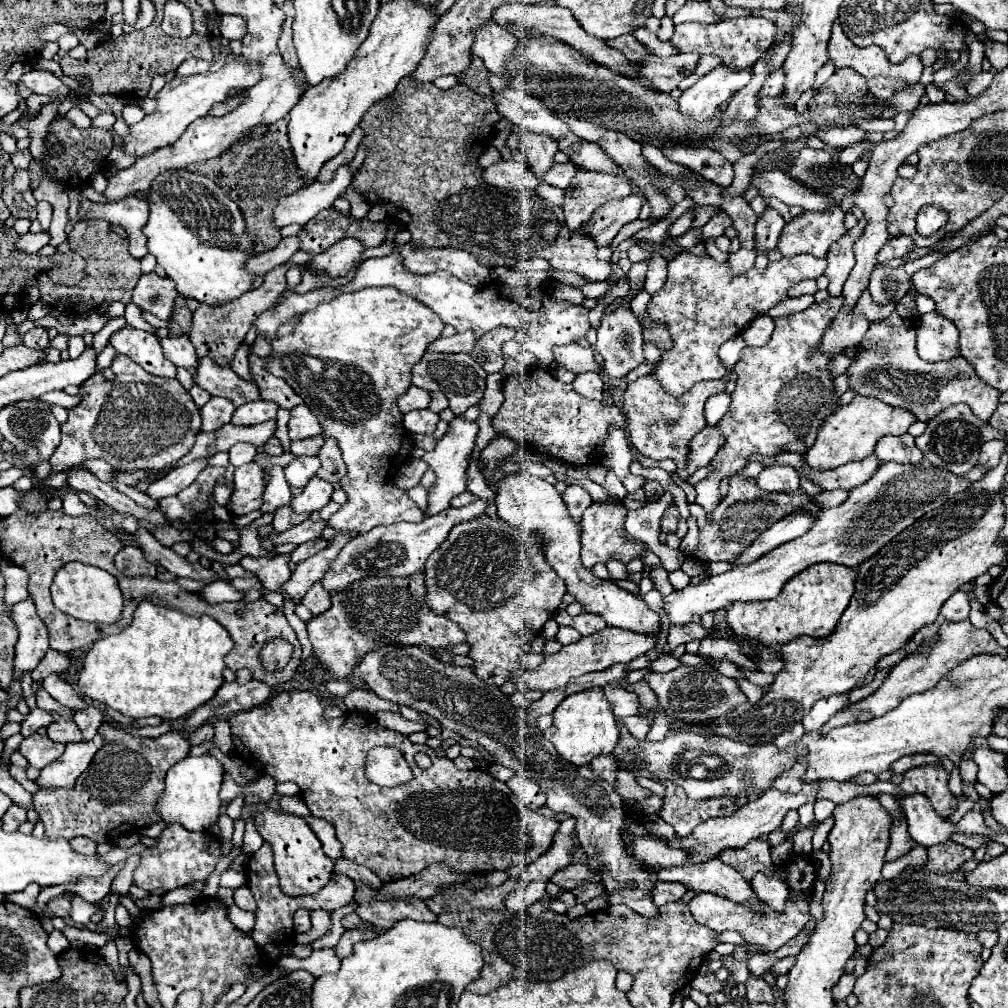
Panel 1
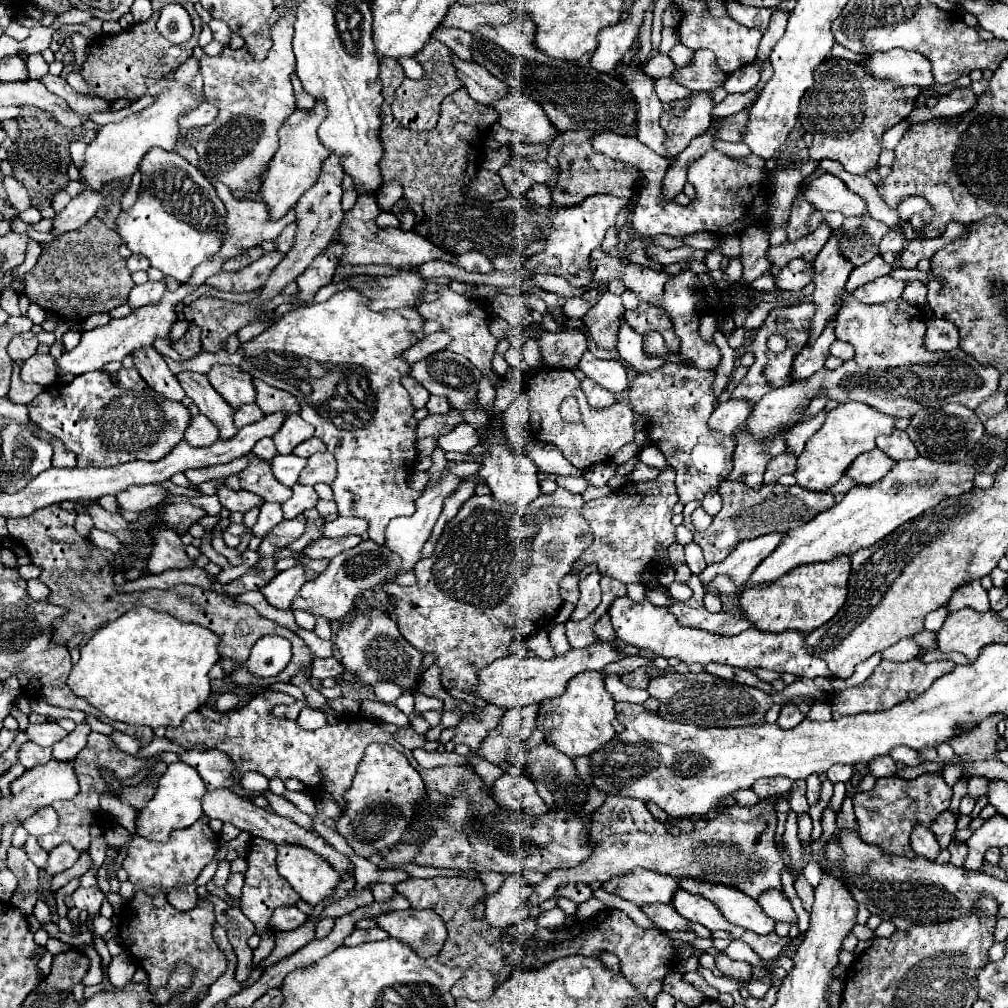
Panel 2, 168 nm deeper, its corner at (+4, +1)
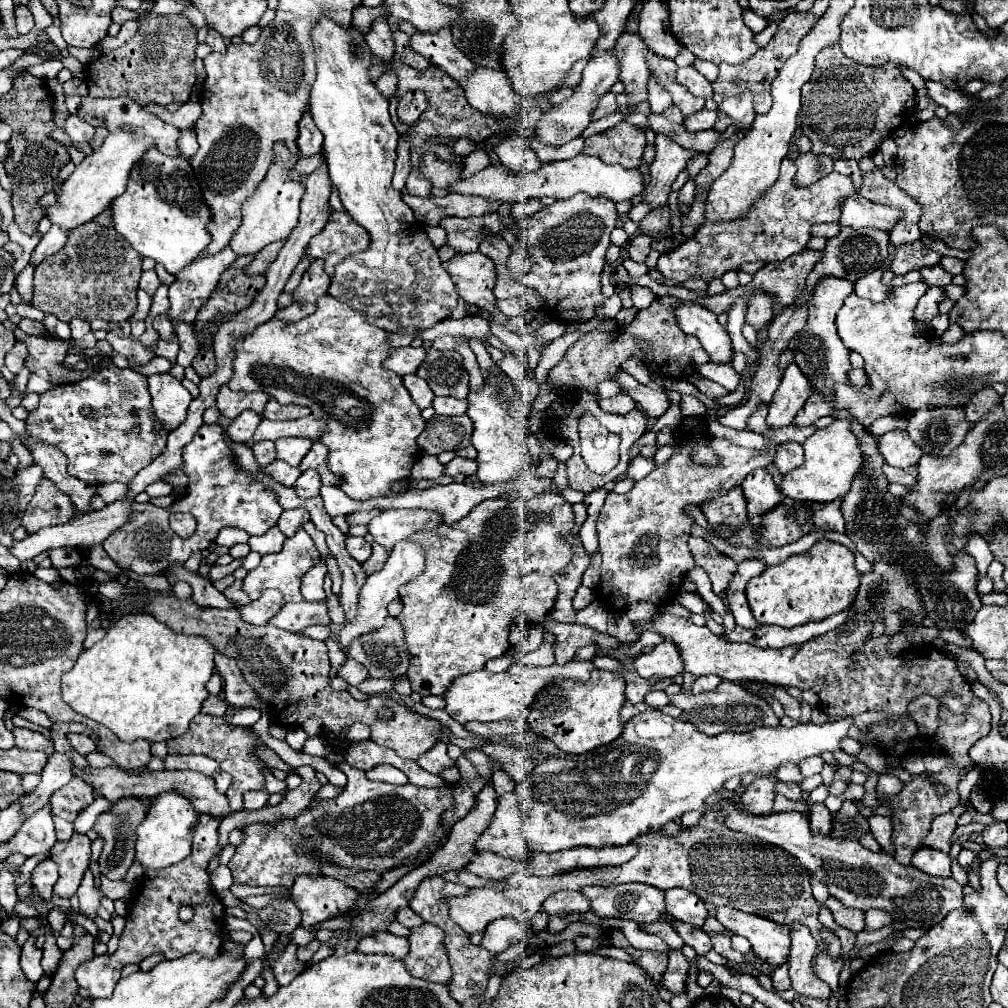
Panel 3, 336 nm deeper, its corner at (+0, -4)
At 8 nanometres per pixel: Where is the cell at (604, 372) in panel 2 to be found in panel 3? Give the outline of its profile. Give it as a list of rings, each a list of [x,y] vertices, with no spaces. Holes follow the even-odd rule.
[[[618,370],[616,380],[622,384],[624,392],[638,404],[640,410],[644,410],[644,414],[650,419],[660,418],[668,408],[670,408],[670,398],[664,390],[662,384],[658,382],[648,382],[646,386],[636,382],[628,372]]]

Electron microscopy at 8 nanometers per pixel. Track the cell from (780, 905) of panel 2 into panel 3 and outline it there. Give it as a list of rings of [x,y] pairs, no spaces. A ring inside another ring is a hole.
[[[792,924],[790,930],[792,930],[792,952],[788,966],[790,966],[792,988],[802,996],[828,1000],[832,994],[828,984],[814,974],[814,958],[818,954],[818,942],[812,940],[808,928],[800,924]]]

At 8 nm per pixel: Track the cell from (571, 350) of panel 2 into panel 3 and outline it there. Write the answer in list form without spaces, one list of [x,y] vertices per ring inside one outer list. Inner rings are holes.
[[[480,252],[456,254],[452,260],[444,262],[442,266],[444,266],[444,270],[448,270],[452,274],[456,290],[466,302],[472,302],[472,304],[492,312],[500,324],[508,326],[506,324],[508,318],[502,316],[494,308],[496,300],[492,296],[492,290],[496,286],[496,268],[494,268],[492,260],[488,260]]]

